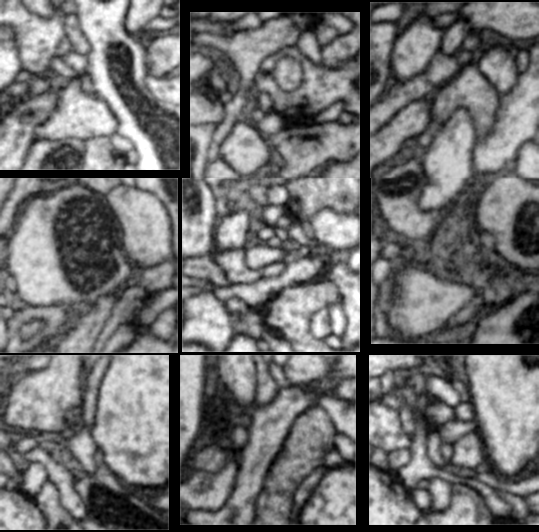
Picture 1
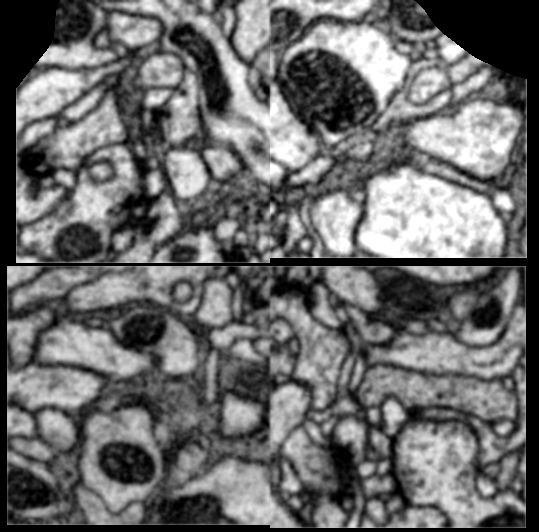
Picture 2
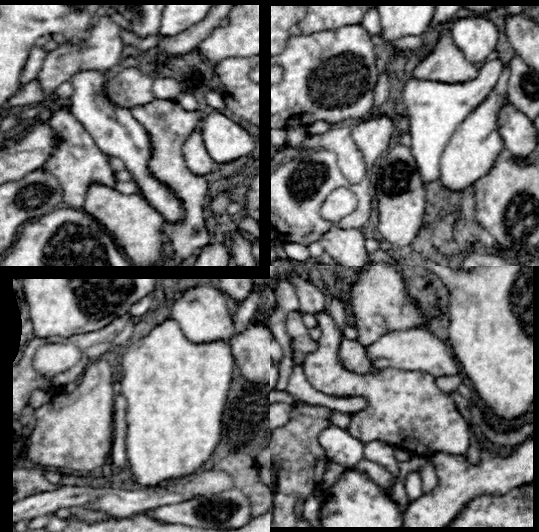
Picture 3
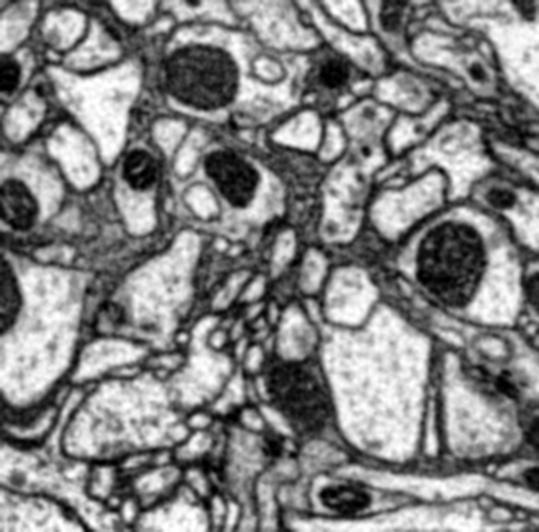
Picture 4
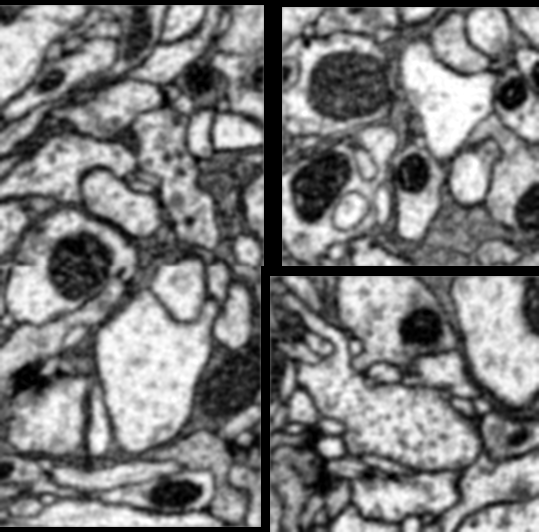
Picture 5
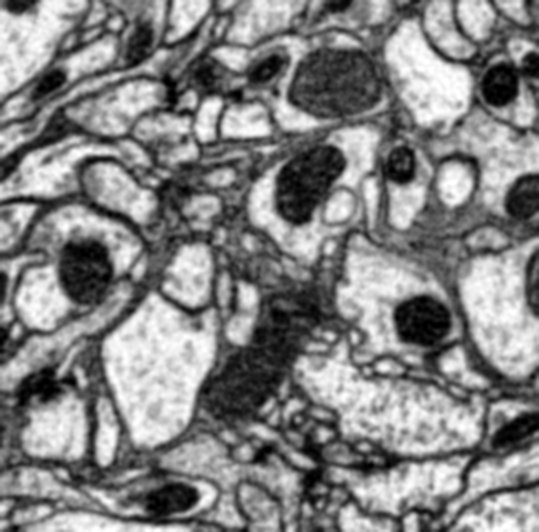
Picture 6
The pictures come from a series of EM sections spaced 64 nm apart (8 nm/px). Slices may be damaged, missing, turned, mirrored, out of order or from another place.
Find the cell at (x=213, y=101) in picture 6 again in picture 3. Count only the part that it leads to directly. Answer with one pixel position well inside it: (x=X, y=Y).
(x=199, y=162)

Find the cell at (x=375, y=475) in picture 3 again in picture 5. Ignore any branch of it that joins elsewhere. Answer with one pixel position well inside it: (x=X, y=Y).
(x=392, y=500)

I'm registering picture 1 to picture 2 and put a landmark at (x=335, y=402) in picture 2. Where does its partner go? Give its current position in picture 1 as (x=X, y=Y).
(x=349, y=396)

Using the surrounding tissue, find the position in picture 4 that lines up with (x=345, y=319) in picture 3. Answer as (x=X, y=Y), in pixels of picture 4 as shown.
(x=186, y=324)

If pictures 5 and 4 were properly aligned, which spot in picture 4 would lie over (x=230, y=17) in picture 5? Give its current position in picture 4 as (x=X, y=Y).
(x=302, y=12)

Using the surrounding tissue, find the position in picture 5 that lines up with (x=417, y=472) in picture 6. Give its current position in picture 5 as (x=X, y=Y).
(x=417, y=482)

